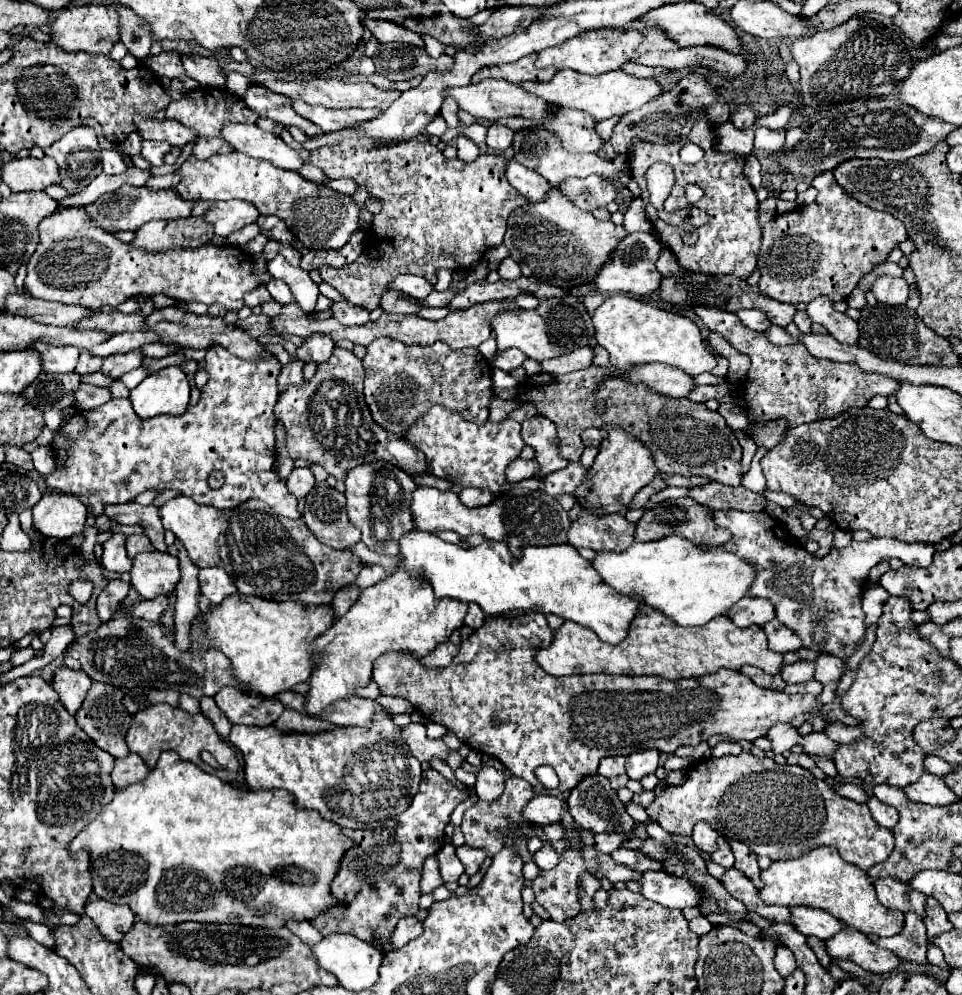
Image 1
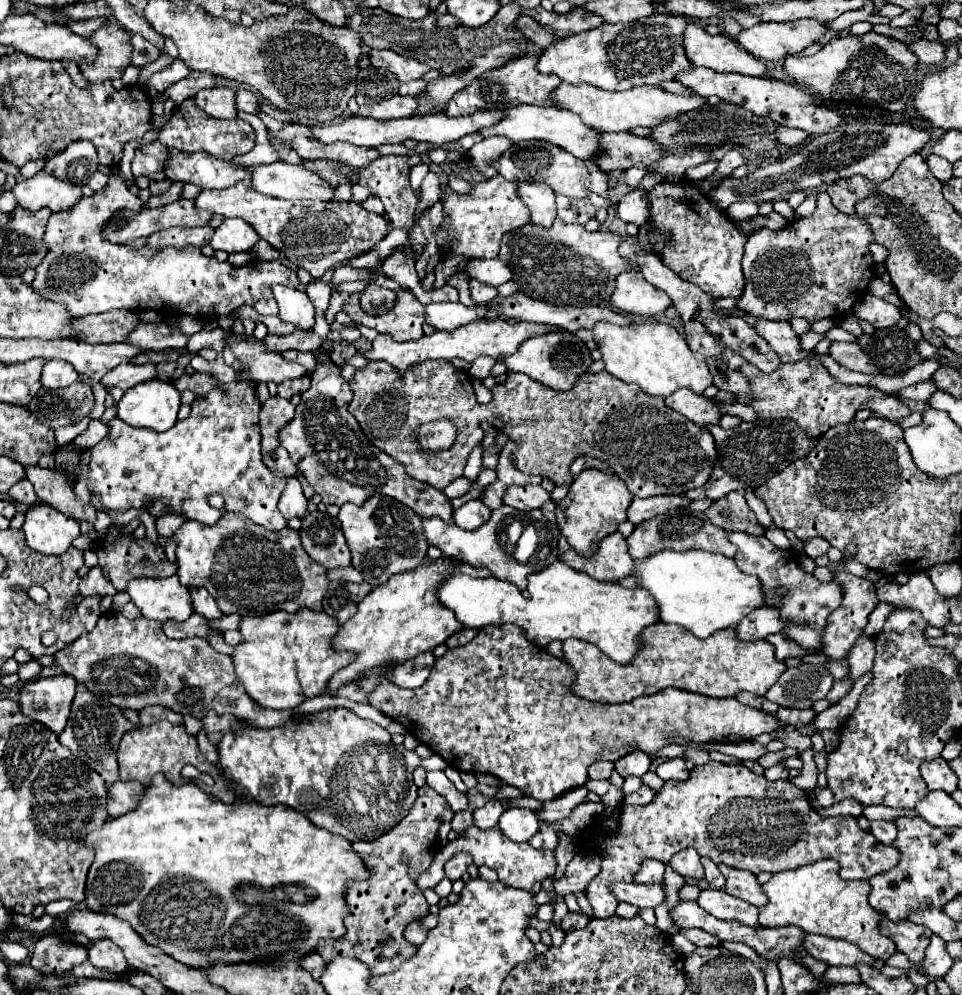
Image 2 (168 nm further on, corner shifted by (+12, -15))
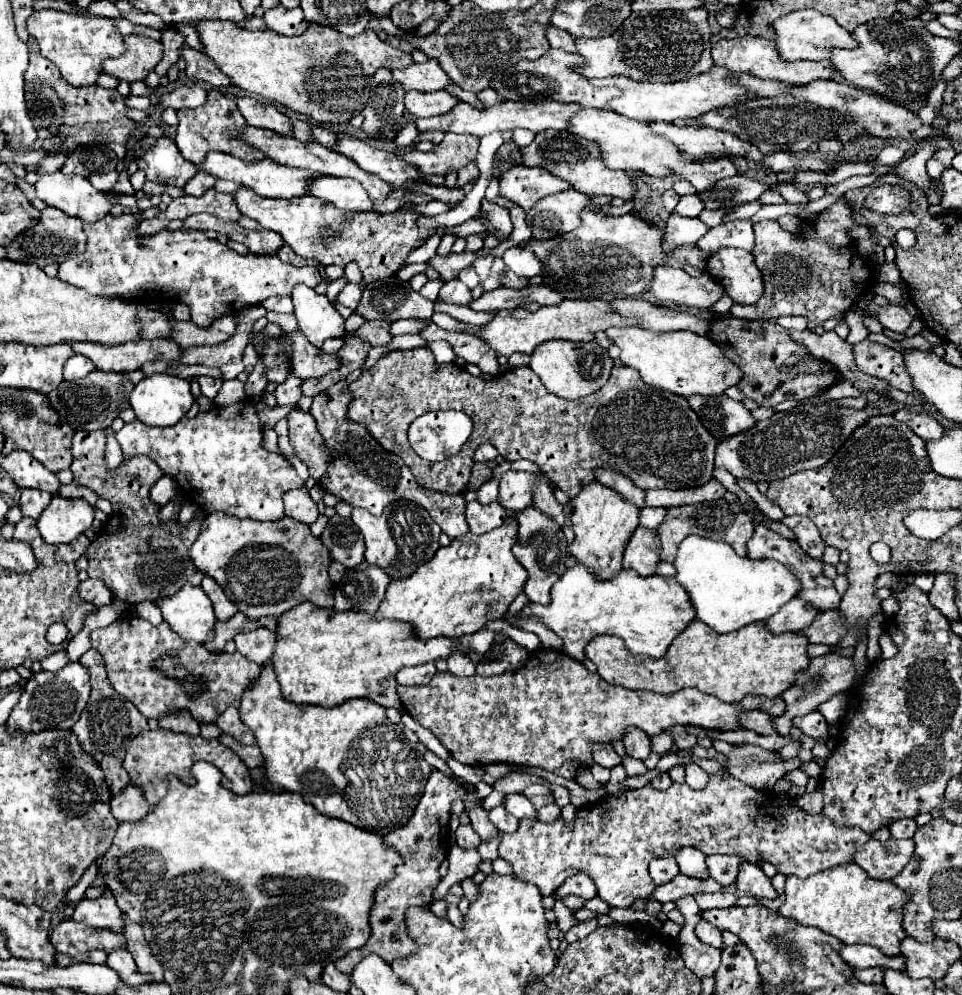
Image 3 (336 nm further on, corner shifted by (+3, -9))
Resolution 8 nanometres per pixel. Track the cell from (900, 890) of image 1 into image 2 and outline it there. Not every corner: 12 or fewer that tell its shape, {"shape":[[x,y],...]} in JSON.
{"shape":[[881,915],[879,929],[897,951],[921,965],[931,937],[927,927],[891,921]]}

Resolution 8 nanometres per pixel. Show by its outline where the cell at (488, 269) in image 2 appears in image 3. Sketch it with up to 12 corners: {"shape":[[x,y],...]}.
{"shape":[[510,247],[504,263],[518,275],[542,273],[540,259],[522,247]]}

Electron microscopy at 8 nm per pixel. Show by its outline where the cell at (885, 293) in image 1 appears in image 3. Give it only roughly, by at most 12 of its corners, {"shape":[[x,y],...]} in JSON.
{"shape":[[902,305],[876,307],[866,311],[878,313],[884,329],[904,333],[912,315]]}

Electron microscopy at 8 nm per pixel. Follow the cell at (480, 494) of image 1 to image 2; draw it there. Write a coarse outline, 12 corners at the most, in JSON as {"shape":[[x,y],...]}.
{"shape":[[477,499],[453,511],[461,529],[477,529],[491,515],[491,509]]}

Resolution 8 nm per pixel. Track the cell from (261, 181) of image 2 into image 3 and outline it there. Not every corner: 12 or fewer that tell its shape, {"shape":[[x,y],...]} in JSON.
{"shape":[[322,177],[310,195],[344,211],[370,211],[372,199],[354,179]]}

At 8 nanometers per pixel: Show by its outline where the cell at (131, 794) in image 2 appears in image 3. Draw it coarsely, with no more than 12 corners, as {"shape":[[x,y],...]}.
{"shape":[[136,785],[110,801],[118,823],[140,821],[150,811]]}

